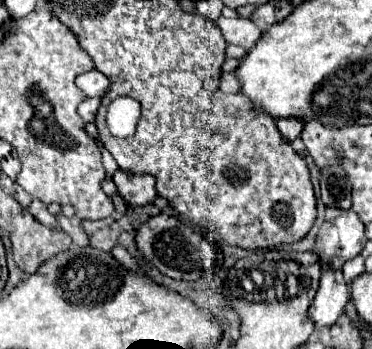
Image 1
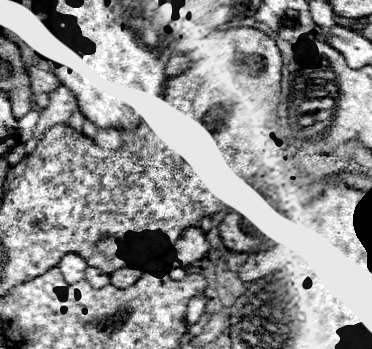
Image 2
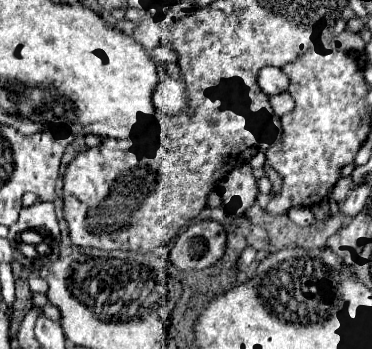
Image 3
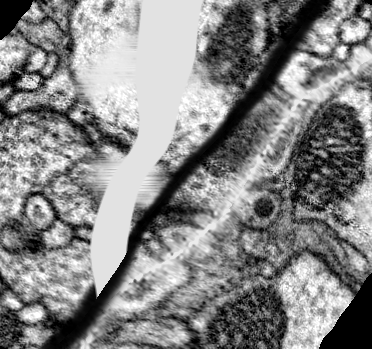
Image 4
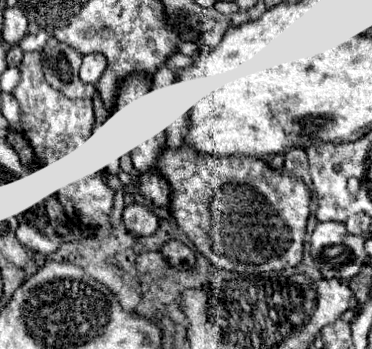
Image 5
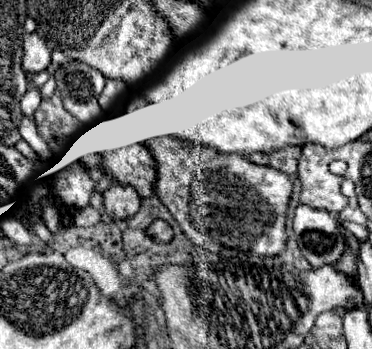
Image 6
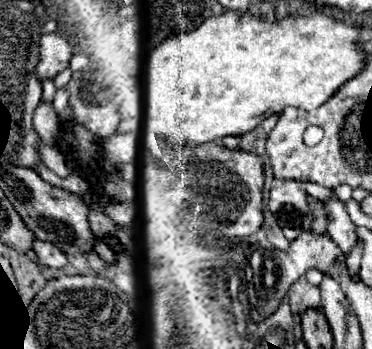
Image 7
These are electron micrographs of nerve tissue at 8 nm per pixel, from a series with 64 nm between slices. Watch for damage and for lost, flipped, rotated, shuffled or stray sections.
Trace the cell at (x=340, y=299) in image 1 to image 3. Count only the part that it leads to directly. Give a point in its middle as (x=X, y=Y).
(x=47, y=332)

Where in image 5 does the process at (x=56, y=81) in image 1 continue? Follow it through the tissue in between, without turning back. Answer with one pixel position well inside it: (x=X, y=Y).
(x=62, y=133)

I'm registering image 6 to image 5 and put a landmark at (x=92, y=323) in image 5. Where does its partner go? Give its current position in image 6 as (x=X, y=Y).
(x=74, y=302)

